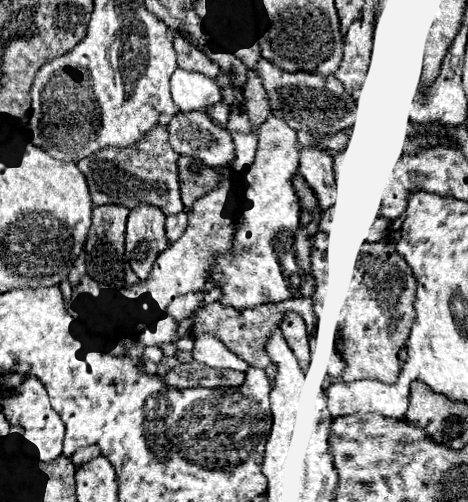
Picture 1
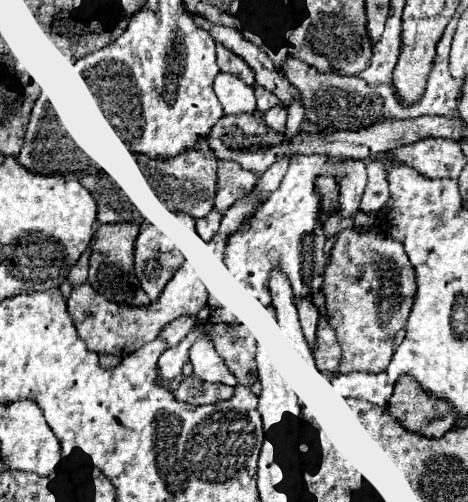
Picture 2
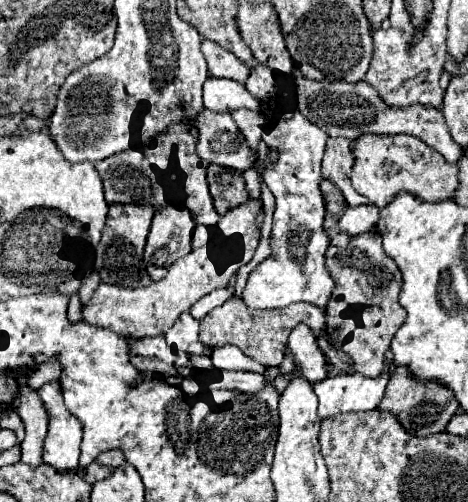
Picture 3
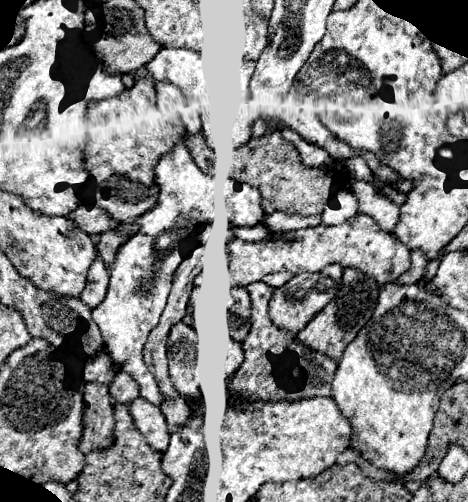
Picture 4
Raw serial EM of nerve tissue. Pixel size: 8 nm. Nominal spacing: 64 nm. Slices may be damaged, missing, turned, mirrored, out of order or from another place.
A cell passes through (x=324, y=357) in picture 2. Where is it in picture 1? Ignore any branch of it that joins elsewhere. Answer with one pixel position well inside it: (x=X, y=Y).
(x=334, y=364)

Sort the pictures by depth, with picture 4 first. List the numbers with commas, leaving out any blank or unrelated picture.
4, 3, 1, 2

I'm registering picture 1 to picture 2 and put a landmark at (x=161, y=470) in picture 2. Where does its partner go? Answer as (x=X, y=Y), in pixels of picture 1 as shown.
(x=151, y=450)

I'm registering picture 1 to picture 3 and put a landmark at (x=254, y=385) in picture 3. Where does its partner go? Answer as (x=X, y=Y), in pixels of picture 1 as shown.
(x=243, y=382)

